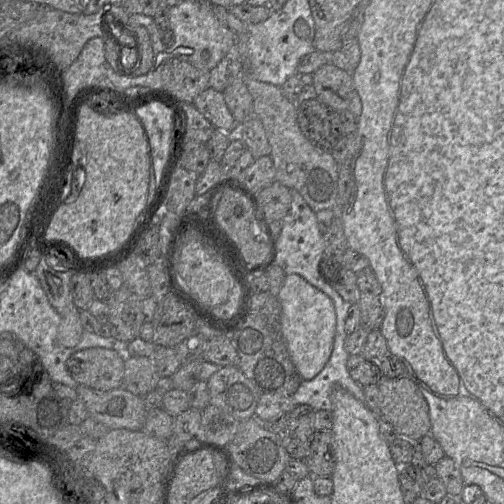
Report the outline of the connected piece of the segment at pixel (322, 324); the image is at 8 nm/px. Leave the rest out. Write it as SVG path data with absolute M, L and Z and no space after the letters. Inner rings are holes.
M286 274L277 298L281 306L281 333L290 358L302 380L311 380L328 362L336 333L332 300L297 274Z

